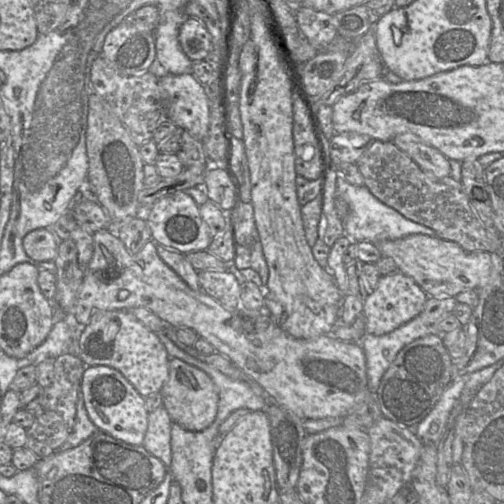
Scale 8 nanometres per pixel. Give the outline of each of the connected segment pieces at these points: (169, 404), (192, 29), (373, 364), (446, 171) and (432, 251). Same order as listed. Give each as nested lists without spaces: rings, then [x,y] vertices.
[[[179,358],[170,359],[169,377],[160,392],[173,423],[186,430],[203,431],[216,419],[219,393],[213,380],[204,371]]]
[[[189,17],[178,34],[183,52],[193,62],[204,60],[211,50],[211,35],[202,21]]]
[[[418,315],[390,333],[376,336],[366,333],[361,340],[366,357],[368,386],[371,393],[380,387],[380,380],[400,350],[412,341],[429,334],[438,334],[437,325],[425,323]]]
[[[402,134],[395,136],[392,142],[434,178],[450,176],[449,159],[438,149]]]
[[[411,234],[378,243],[382,256],[394,260],[399,270],[412,277],[428,297],[453,296],[469,289],[479,289],[490,277],[503,274],[502,254],[487,251],[467,251],[457,242],[437,236]]]

